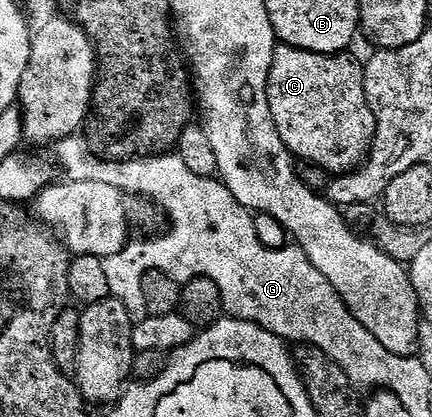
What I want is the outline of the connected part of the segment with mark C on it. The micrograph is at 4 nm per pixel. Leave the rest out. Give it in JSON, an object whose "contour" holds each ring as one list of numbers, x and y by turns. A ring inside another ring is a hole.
{"contour":[[279,44,273,52,273,64,269,68,267,81,269,112,287,149,296,159,320,165,335,176,342,176,362,166,375,139,375,117,365,96,363,66,355,63,349,55,347,52,314,54]]}

